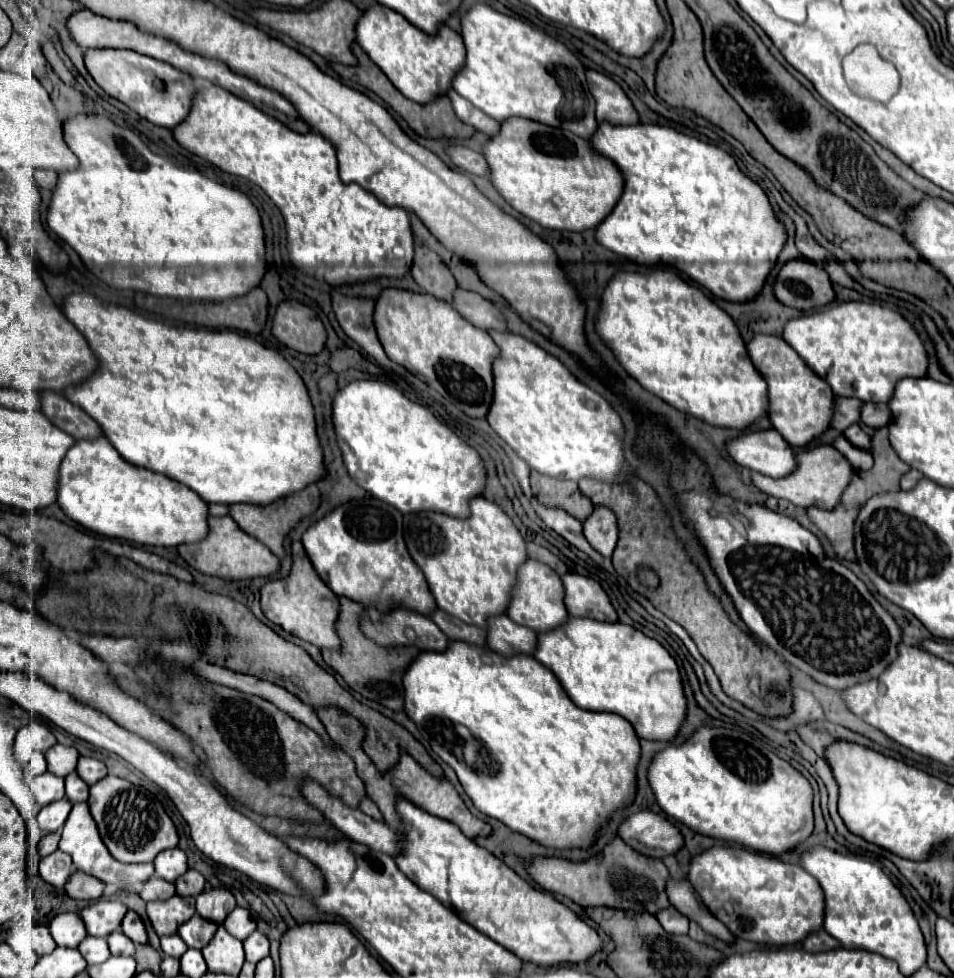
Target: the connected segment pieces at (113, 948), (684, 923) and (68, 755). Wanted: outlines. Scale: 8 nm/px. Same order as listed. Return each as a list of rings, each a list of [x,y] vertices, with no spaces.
[[[122,931],[112,933],[108,937],[108,945],[112,955],[134,955],[134,943],[128,937],[124,937]]]
[[[668,905],[664,909],[660,909],[660,913],[656,913],[656,919],[660,921],[660,925],[674,935],[684,935],[688,933],[688,917],[684,917],[676,907]]]
[[[56,743],[44,755],[46,755],[48,771],[54,773],[54,775],[58,775],[58,777],[66,777],[68,773],[72,773],[76,769],[78,751],[74,747],[64,747],[64,745]]]

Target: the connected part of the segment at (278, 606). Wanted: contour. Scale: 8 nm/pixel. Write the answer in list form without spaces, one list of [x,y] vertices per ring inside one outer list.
[[[292,541],[292,553],[294,553],[294,559],[292,559],[292,569],[290,569],[288,577],[268,581],[262,585],[262,589],[260,589],[262,611],[274,625],[280,625],[284,631],[320,647],[320,649],[334,649],[340,645],[340,639],[334,633],[334,621],[338,615],[336,595],[316,575],[300,541]]]

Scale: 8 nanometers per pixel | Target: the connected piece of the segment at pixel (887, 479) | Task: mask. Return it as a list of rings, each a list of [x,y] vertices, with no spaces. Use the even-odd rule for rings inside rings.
[[[880,427],[876,429],[876,433],[872,435],[872,449],[870,449],[872,457],[874,457],[874,467],[870,471],[854,471],[852,475],[852,481],[850,485],[844,489],[842,493],[842,499],[840,503],[832,509],[832,511],[824,511],[824,509],[816,509],[816,507],[808,507],[806,513],[808,513],[808,519],[826,535],[826,539],[832,543],[834,547],[834,553],[840,557],[840,559],[848,559],[848,561],[854,561],[856,559],[856,553],[854,553],[854,519],[860,511],[860,507],[872,497],[872,495],[878,495],[878,493],[886,493],[886,491],[898,491],[900,485],[900,477],[904,473],[910,471],[910,467],[900,461],[896,457],[896,453],[892,451],[890,443],[888,443],[888,429],[886,427]],[[846,525],[848,525],[848,535],[846,535]]]

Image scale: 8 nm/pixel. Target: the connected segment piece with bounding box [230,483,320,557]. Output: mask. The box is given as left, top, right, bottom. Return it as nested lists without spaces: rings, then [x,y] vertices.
[[[312,483],[308,485],[304,491],[292,493],[286,499],[282,499],[282,507],[280,501],[268,503],[268,505],[248,505],[248,503],[238,503],[238,505],[230,505],[230,517],[252,537],[256,537],[258,541],[262,541],[264,545],[268,545],[268,549],[276,555],[276,557],[284,557],[284,535],[290,531],[290,527],[304,515],[312,513],[318,507],[320,501],[320,493],[318,487]]]

